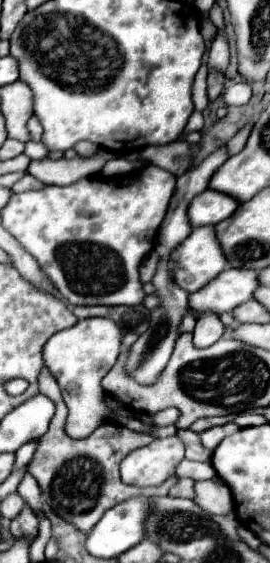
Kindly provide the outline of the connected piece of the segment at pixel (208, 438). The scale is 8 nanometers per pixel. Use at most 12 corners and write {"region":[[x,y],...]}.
{"region":[[235,424],[201,432],[205,448],[215,450],[225,436],[237,432]]}

